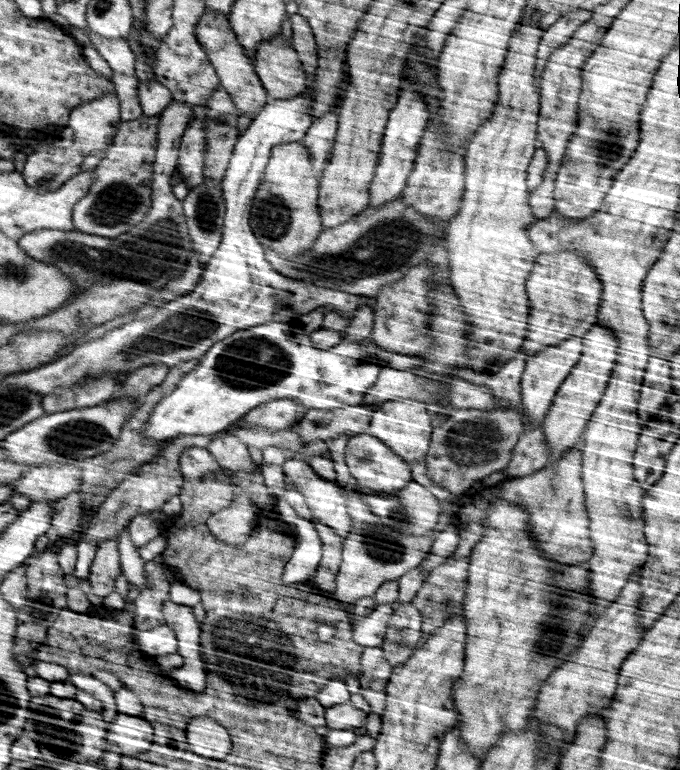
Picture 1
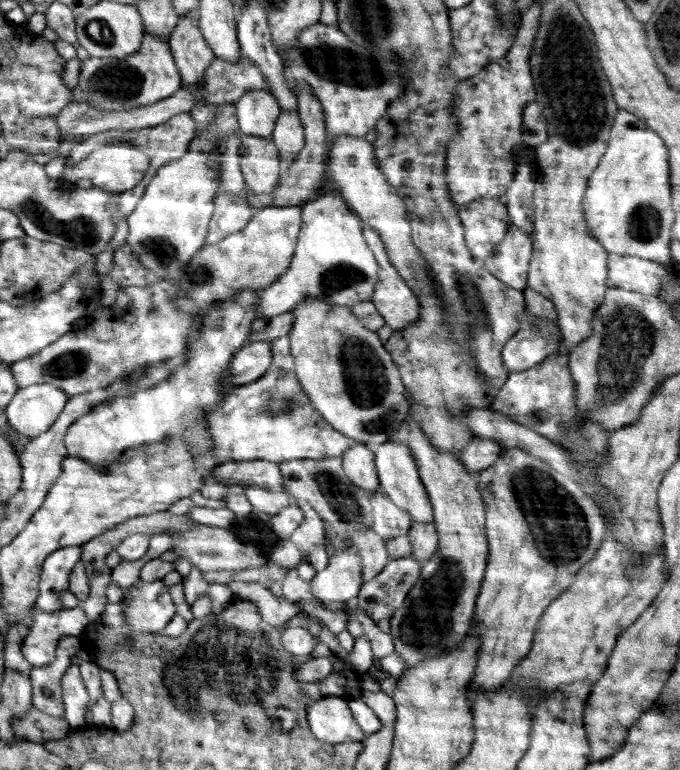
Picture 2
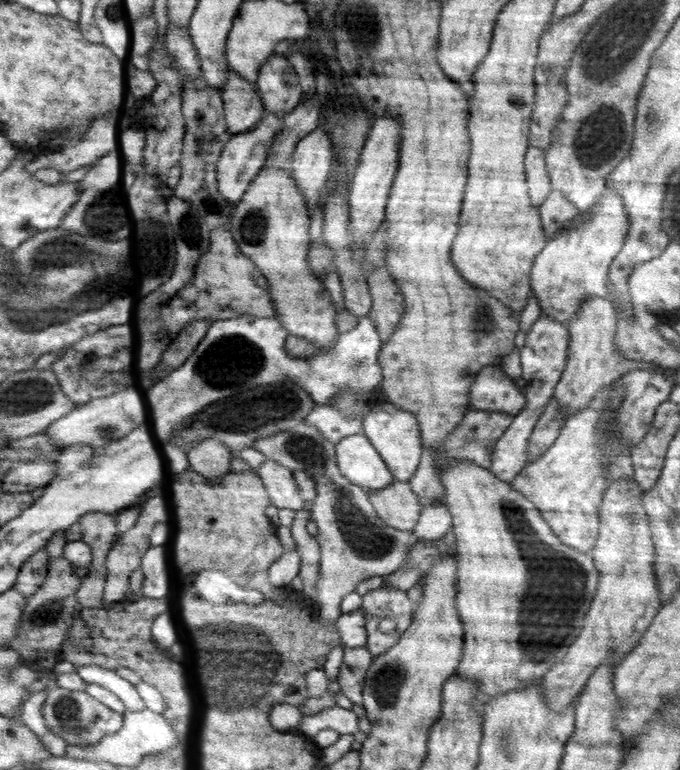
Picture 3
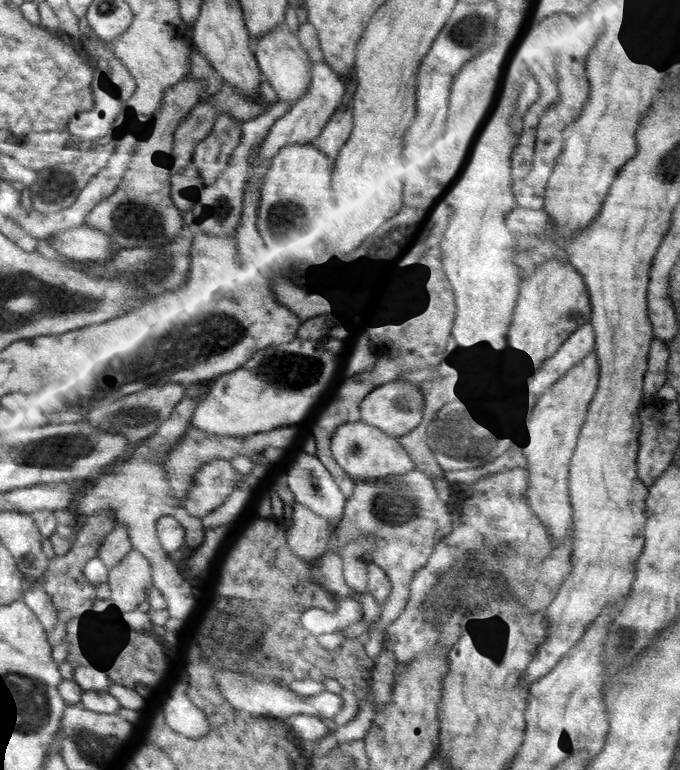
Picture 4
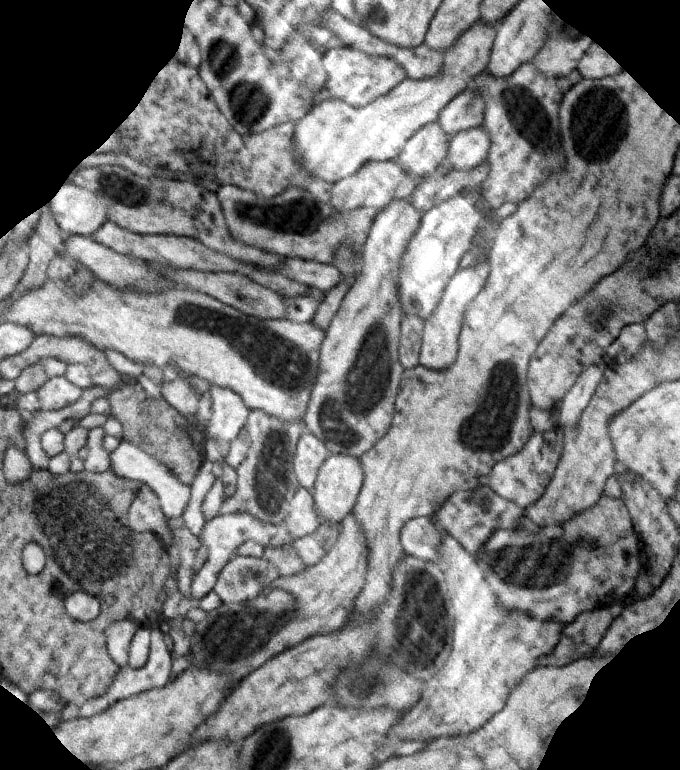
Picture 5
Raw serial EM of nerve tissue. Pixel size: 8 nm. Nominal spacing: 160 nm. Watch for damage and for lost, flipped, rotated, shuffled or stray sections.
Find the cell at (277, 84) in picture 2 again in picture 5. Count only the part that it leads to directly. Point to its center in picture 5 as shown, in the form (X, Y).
(522, 34)

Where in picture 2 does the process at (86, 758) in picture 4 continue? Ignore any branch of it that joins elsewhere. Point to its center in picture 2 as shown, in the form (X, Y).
(47, 695)

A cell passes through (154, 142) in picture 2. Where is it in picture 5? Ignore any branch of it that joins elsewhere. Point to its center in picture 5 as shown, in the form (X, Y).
(357, 79)

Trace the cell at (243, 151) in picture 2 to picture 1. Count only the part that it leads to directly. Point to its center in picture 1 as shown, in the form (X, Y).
(235, 72)

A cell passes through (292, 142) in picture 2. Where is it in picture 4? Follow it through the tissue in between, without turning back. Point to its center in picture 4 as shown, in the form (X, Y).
(280, 56)

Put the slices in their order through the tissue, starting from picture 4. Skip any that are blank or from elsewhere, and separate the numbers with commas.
4, 1, 3, 5, 2

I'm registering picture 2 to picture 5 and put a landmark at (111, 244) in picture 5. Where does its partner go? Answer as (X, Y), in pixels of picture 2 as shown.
(74, 425)

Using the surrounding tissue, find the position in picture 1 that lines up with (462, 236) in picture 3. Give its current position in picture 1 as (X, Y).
(468, 235)

